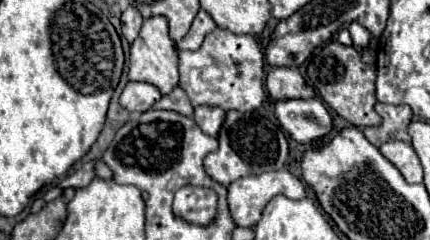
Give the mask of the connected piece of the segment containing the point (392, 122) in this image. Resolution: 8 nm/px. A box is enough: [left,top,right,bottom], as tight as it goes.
[363,104,413,146]

